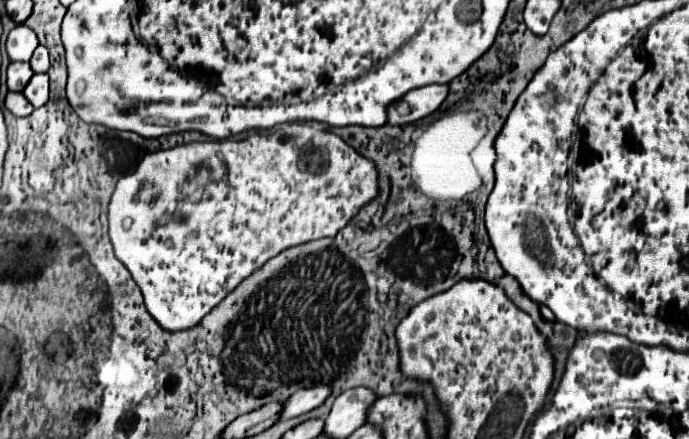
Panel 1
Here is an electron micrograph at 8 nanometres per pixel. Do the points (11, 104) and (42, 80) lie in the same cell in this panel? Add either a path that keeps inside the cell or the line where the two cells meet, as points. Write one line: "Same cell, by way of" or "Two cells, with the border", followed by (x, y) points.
Two cells, with the border (22, 92), (26, 96), (26, 99), (28, 99), (28, 101), (30, 101), (30, 103), (35, 108)

